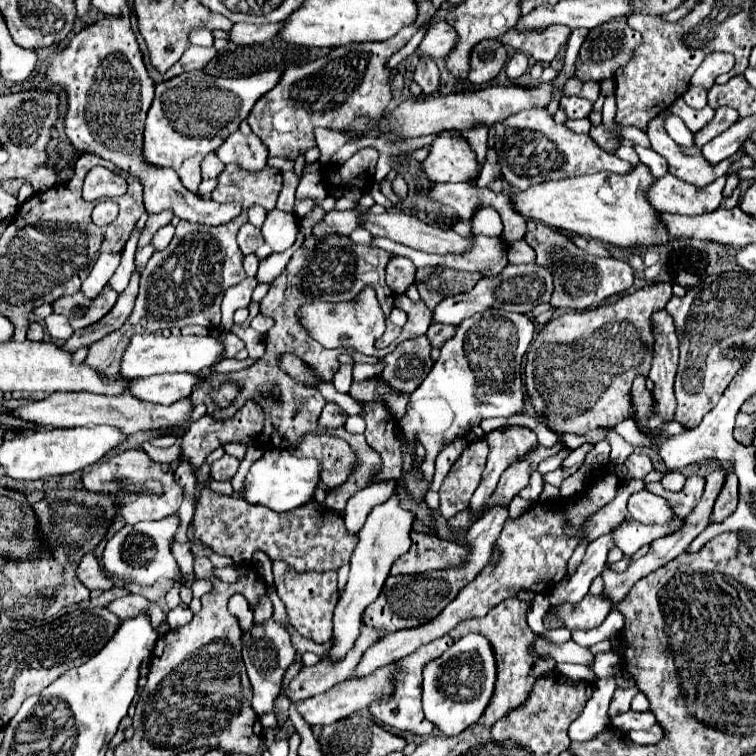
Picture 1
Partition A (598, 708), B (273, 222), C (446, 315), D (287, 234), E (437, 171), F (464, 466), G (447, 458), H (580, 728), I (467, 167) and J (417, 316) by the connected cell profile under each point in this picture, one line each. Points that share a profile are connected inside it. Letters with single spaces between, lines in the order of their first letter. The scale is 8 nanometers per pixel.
A H
B D
C
E I
F
G
J

